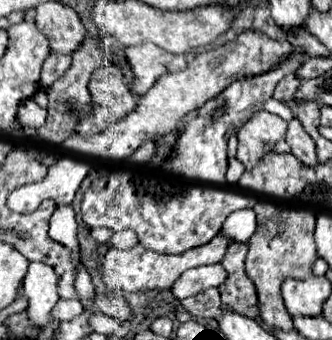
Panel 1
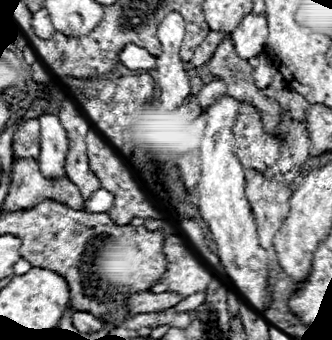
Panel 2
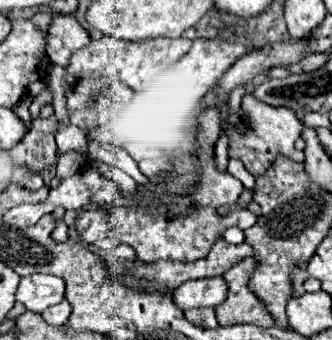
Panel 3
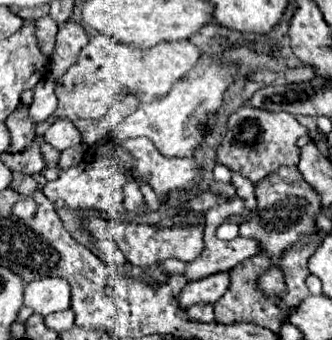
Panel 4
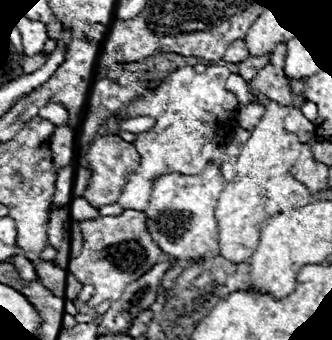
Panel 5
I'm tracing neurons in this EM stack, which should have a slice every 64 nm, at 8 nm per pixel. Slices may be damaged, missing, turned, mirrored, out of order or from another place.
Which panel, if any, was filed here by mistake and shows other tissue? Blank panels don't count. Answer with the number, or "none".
none

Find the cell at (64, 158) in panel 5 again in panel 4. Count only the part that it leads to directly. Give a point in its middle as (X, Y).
(208, 291)

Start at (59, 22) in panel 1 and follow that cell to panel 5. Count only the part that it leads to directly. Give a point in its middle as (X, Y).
(312, 174)

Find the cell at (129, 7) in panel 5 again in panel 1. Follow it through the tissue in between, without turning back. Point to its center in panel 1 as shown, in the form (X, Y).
(41, 285)

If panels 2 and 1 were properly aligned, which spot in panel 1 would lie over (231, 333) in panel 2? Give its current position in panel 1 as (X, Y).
(308, 78)

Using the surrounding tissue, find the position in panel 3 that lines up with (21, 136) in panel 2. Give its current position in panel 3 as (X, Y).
(202, 326)

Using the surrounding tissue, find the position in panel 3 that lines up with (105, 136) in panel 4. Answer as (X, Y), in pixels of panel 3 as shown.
(102, 139)

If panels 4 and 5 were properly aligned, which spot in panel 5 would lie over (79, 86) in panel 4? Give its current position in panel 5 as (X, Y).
(281, 157)

